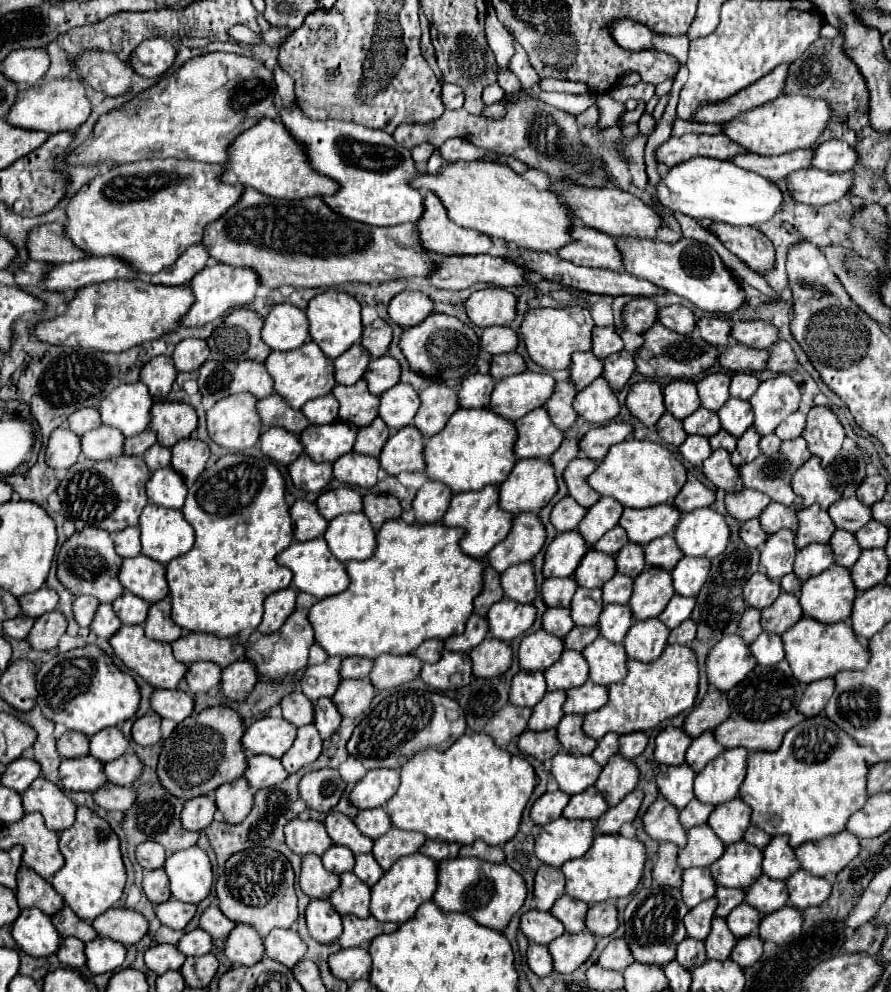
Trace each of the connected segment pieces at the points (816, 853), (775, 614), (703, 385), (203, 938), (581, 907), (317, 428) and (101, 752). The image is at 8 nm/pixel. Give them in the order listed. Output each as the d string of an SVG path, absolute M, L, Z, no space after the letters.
M847 831L803 843L795 849L801 869L817 877L837 875L859 853L859 839Z
M781 593L771 607L761 611L761 627L767 633L783 635L801 617L803 617L803 609L799 605L799 599L791 593Z
M709 373L697 381L697 393L701 399L701 407L709 411L719 411L729 399L729 383L731 377L727 373Z
M193 929L189 933L185 933L181 937L181 941L177 943L177 949L183 953L183 955L191 955L191 957L199 957L199 955L205 955L209 953L213 947L213 941L211 937L203 931L203 929Z
M563 895L553 907L551 913L553 917L557 917L563 925L567 933L581 933L585 929L585 913L587 913L589 905L583 901L575 901L569 895Z
M335 421L327 425L309 425L301 431L299 441L305 453L317 463L333 463L353 449L357 427Z
M107 727L89 739L89 749L91 757L97 757L97 761L107 763L121 757L129 749L129 741L115 727Z

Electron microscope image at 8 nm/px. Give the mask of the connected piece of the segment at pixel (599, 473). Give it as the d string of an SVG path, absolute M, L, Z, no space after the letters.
M625 439L623 443L613 445L605 459L597 465L597 469L587 477L591 489L595 489L601 497L613 497L621 501L623 507L643 509L659 503L671 503L681 487L687 481L685 467L675 455L663 445L639 439Z

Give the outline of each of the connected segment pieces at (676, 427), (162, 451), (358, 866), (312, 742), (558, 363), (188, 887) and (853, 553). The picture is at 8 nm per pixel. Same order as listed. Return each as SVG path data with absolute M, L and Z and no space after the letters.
M671 413L661 415L661 419L657 421L657 433L667 445L673 445L673 447L679 447L687 439L687 433L683 431L681 421L671 417Z
M155 443L153 447L149 447L143 455L143 461L149 465L149 471L157 471L161 467L167 467L171 463L171 449Z
M371 853L355 855L355 869L353 869L353 873L369 887L373 887L381 879L381 875L383 875L381 867L377 865L377 861L373 859Z
M305 725L297 729L297 739L291 749L281 757L281 763L287 773L295 773L297 769L313 763L323 749L323 739L319 737L313 725Z
M537 307L529 309L525 313L525 319L519 327L519 333L525 341L527 355L543 369L567 369L571 363L571 355L577 351L589 351L591 349L591 329L593 319L589 315L589 309L585 307Z
M189 847L175 851L167 857L163 869L169 879L171 899L183 903L199 903L211 893L213 869L203 849Z
M837 529L833 533L833 539L829 539L829 547L833 551L835 563L841 565L841 567L847 567L847 569L851 569L853 561L857 561L859 555L861 555L861 547L857 545L855 535L849 533L849 531Z

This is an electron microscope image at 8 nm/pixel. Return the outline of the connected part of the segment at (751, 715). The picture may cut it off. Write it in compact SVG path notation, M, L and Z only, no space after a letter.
M781 661L771 667L755 665L753 671L727 693L733 713L727 721L715 727L713 735L717 743L721 743L725 749L745 747L751 753L759 749L777 751L781 747L783 735L803 719L803 715L797 711L803 689L805 685L793 677L787 661Z

